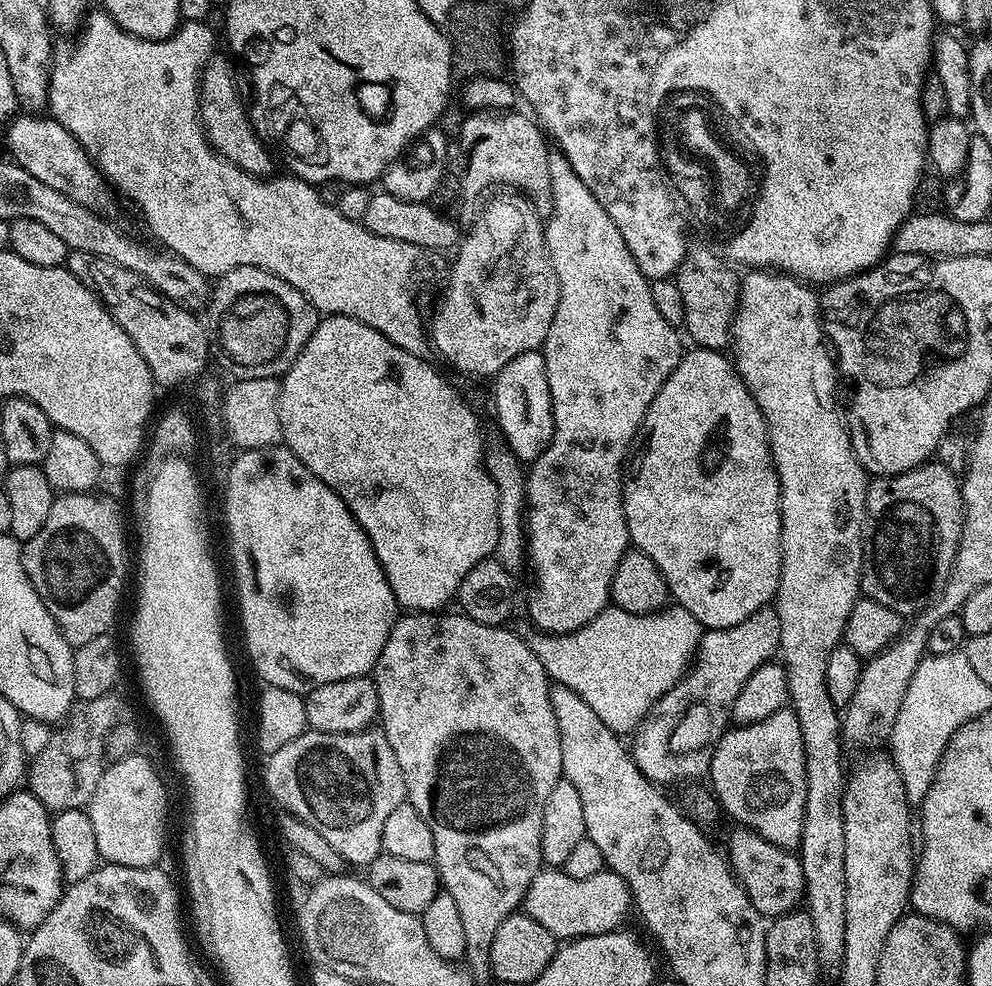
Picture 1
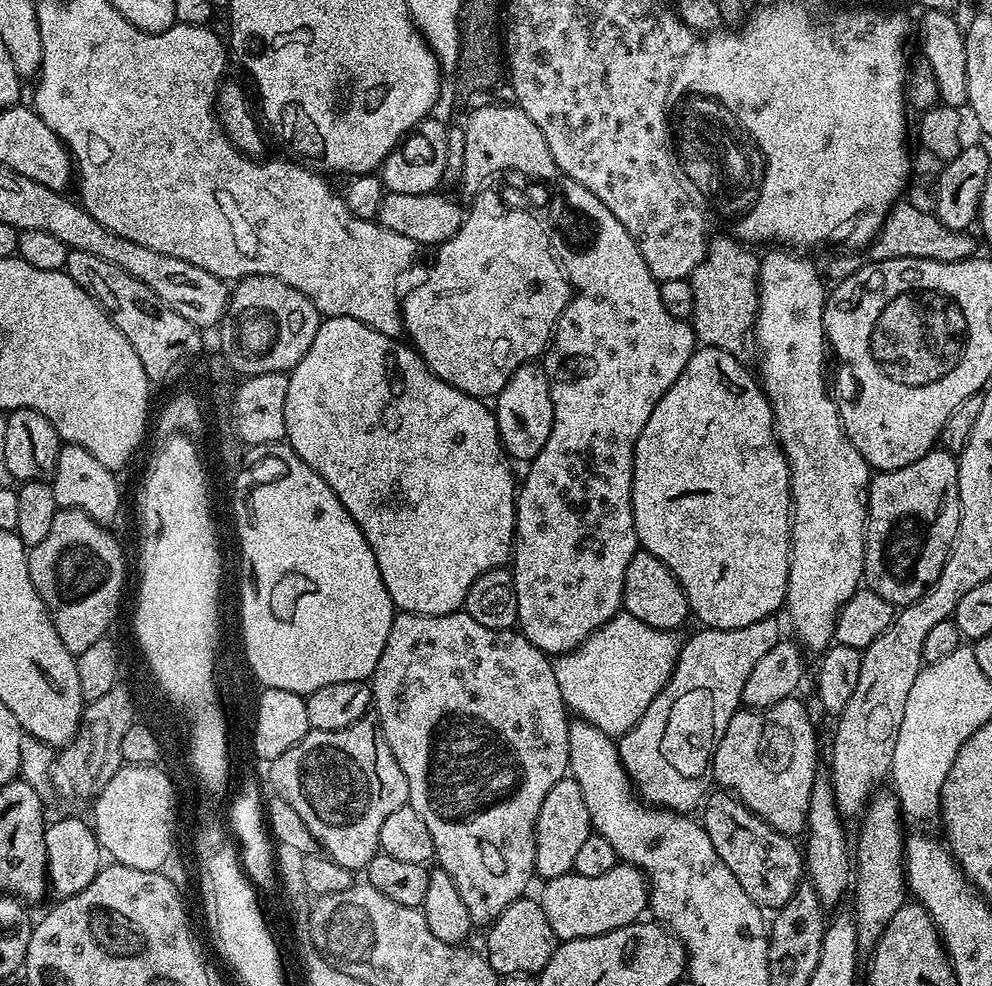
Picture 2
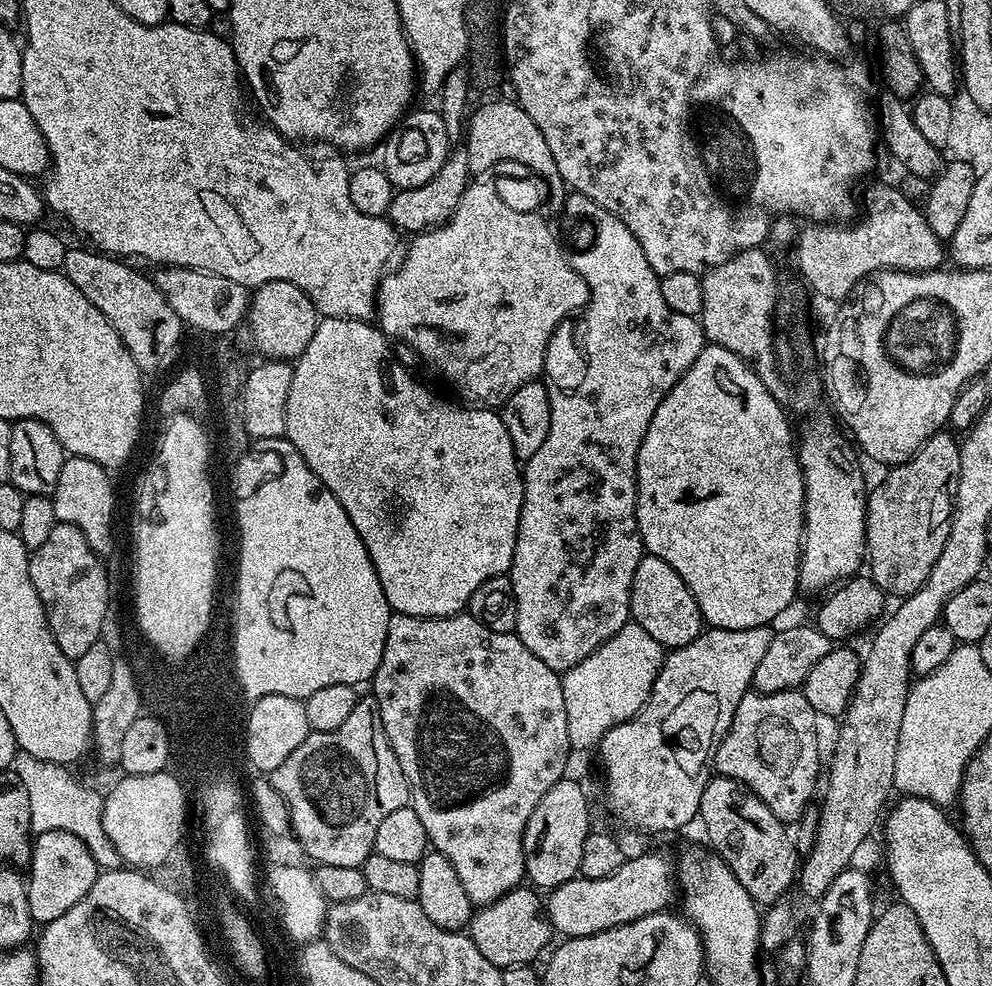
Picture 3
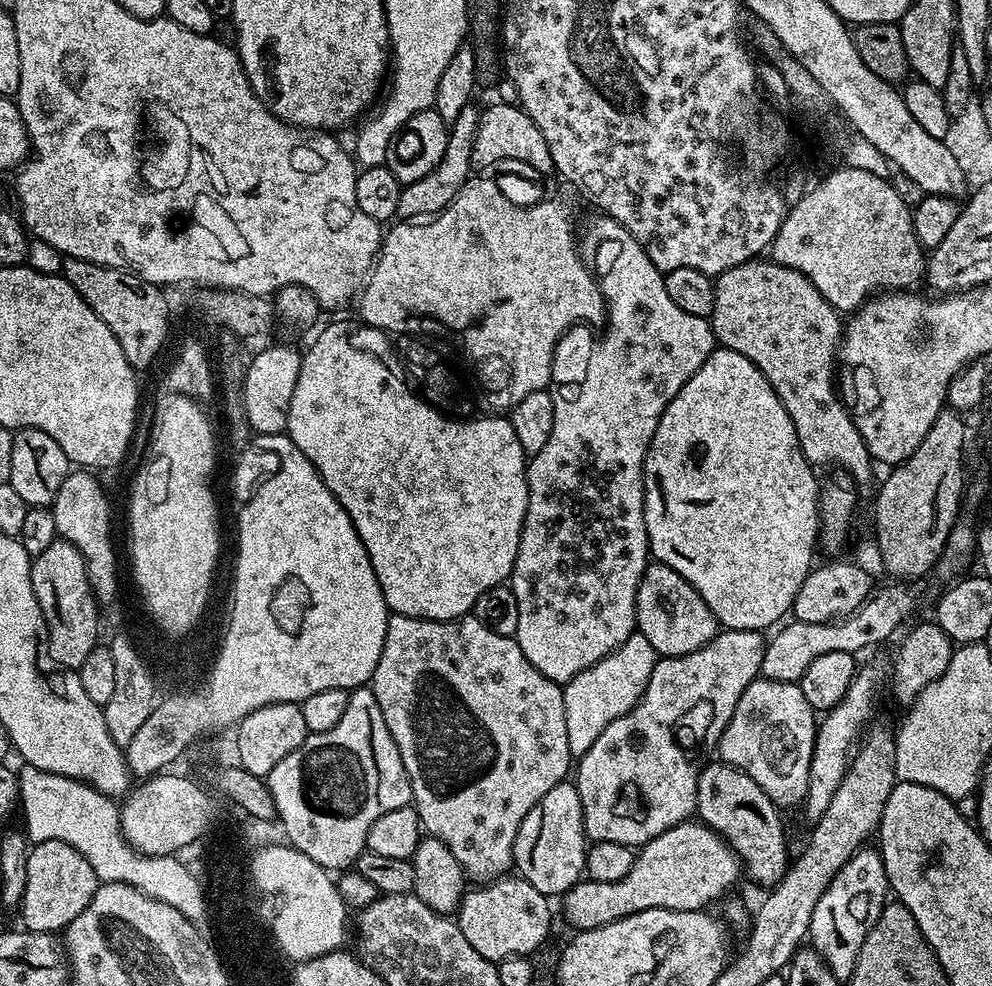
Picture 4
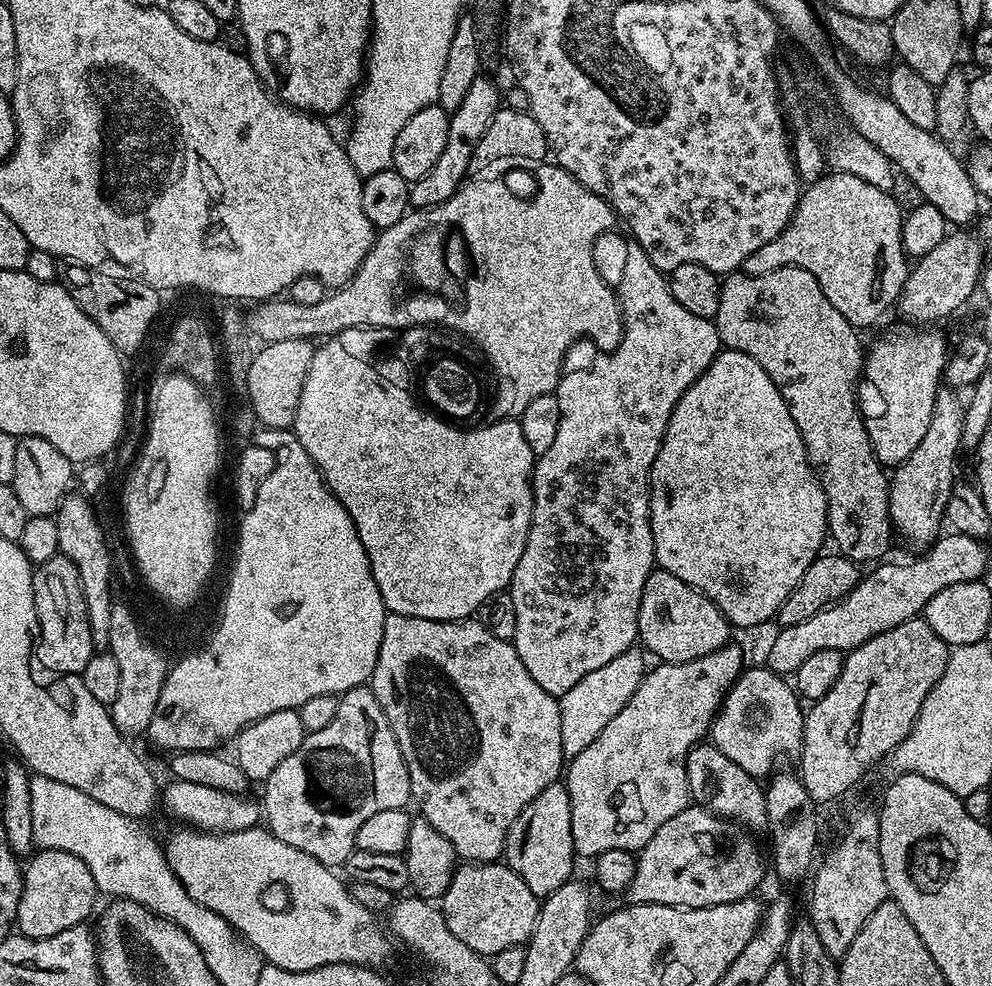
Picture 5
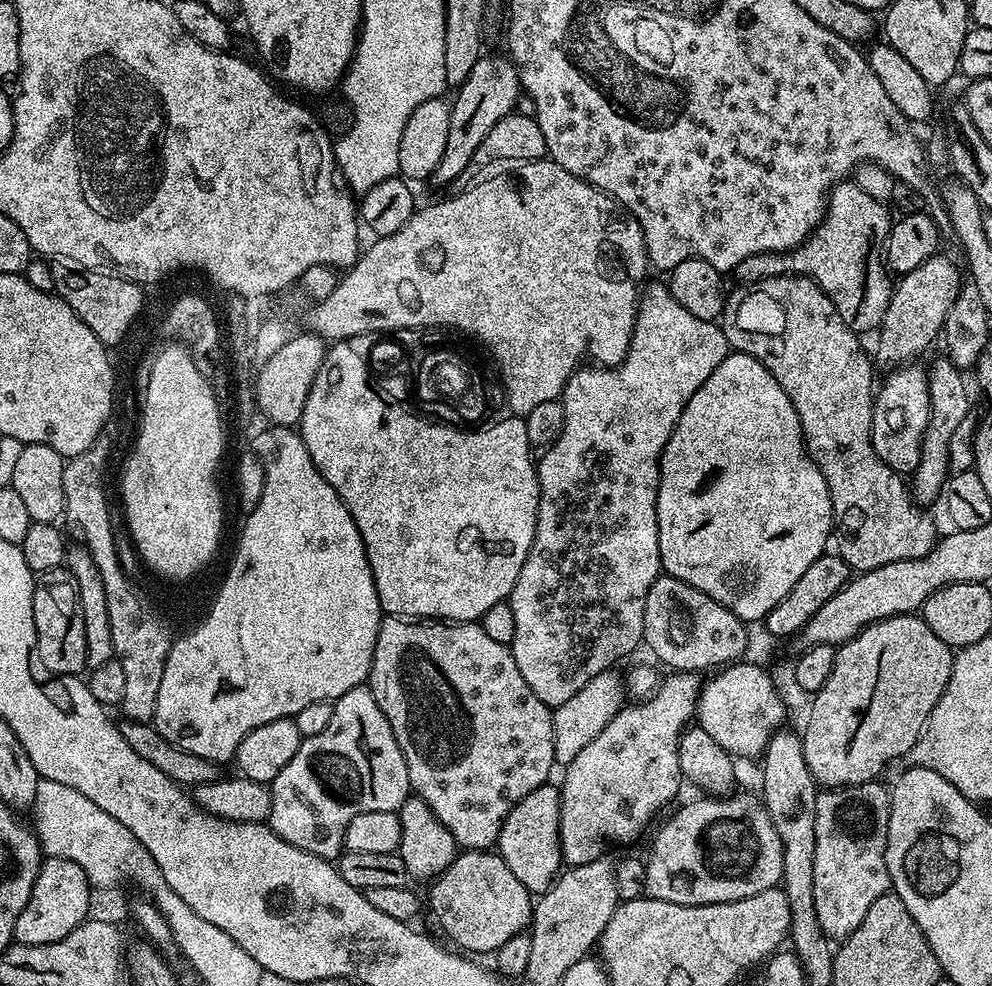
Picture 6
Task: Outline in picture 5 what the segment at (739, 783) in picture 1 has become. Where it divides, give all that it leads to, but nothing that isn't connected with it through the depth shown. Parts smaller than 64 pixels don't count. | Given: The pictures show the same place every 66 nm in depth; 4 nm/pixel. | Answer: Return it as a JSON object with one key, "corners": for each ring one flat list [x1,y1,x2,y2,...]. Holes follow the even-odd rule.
{"corners":[[767,666,760,668,745,667,740,677,735,680,726,695,720,703,720,710,716,714,716,719,712,721,710,729,711,743,715,744,730,762,738,762,746,774,757,778,768,778,773,775,775,764,783,756,799,753,800,747,804,744,804,718,805,709,802,707,801,697,798,695,795,687,785,677,772,672]]}

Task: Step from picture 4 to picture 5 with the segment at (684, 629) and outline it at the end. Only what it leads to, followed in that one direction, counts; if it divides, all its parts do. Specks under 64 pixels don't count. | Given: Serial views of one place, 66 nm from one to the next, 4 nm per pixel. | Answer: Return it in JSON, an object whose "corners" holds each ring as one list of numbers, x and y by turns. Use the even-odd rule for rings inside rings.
{"corners":[[663,570,651,572,646,578,646,586,642,586,638,630,639,643,644,643,657,656,657,661,666,664,685,664,694,658,714,654,714,650,723,648,730,640,729,622,718,606,697,588,682,582,682,578,674,578,674,574]]}

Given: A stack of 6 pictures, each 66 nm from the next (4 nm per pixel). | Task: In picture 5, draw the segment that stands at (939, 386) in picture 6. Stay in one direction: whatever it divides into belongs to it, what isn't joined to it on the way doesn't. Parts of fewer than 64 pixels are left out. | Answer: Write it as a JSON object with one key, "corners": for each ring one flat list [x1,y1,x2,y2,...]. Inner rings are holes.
{"corners":[[947,386,936,391,934,410,922,442,914,449,914,454,895,465,888,485,888,505,892,527,908,544,917,544,924,550,941,535,940,523,945,523,947,502,952,488,958,483,956,477,956,455,961,455,960,439,964,421,965,401,961,393]]}

